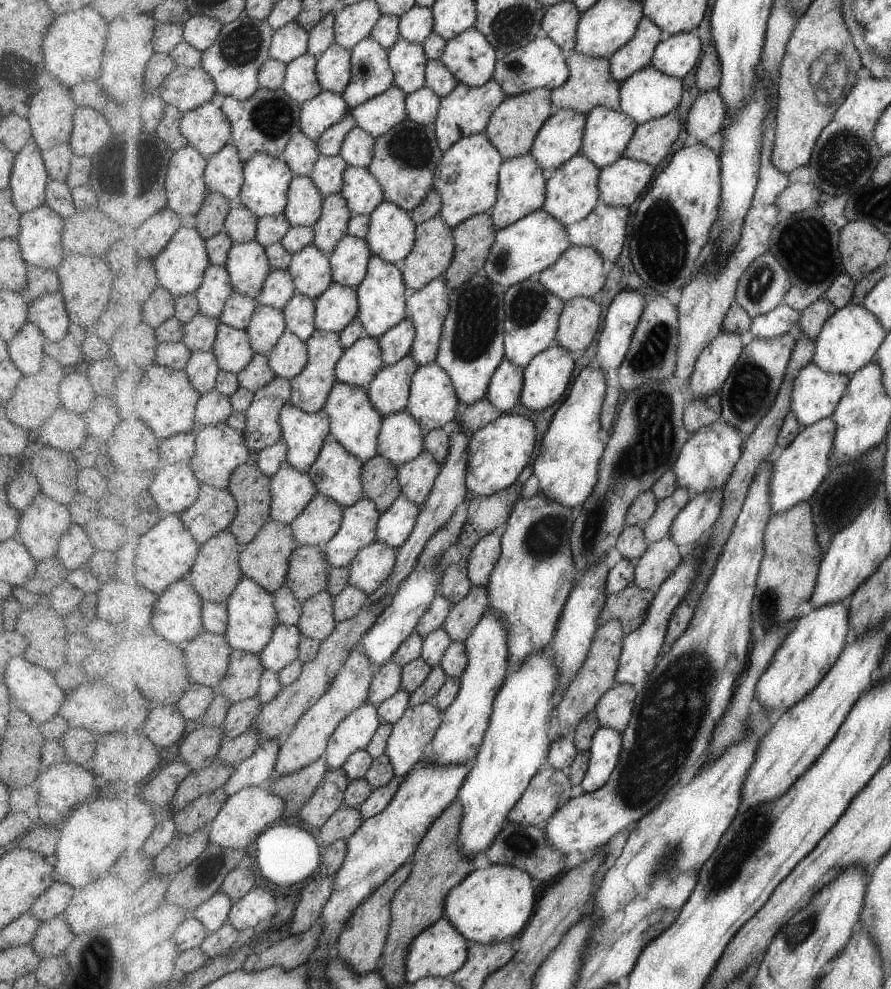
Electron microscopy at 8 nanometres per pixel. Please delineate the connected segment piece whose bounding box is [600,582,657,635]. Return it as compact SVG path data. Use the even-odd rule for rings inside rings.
M633 582L623 592L608 595L600 616L600 624L620 620L627 635L635 632L644 622L656 592L642 589Z

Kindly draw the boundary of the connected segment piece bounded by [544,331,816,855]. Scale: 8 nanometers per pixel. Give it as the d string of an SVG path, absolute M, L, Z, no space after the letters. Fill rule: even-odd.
M796 331L796 334L798 341L777 398L767 416L763 417L753 434L746 438L742 459L739 460L738 466L723 488L722 514L715 526L703 538L703 541L708 542L708 550L702 572L690 594L674 612L666 634L666 643L662 648L663 655L638 694L629 726L622 733L623 752L618 767L603 788L573 797L544 826L547 842L564 855L571 852L585 854L589 850L607 844L625 826L633 822L638 823L645 815L651 813L668 796L667 792L670 792L675 784L683 782L690 775L693 768L703 759L703 755L707 754L714 730L733 700L731 688L737 686L739 674L747 668L747 662L750 662L753 602L758 592L758 576L762 560L766 555L766 528L774 514L771 504L774 464L771 460L778 452L778 436L783 423L792 411L792 394L797 375L802 368L814 362L816 353L815 339L805 333L800 334Z

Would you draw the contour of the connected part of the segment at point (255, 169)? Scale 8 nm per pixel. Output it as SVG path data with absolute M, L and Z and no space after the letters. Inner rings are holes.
M262 152L254 154L253 158L245 163L245 183L238 203L251 209L251 212L254 212L259 219L269 215L283 215L288 203L290 184L296 175L291 167L281 158Z

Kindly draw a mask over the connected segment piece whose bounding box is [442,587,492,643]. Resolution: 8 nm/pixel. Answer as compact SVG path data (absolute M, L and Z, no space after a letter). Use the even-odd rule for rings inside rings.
M473 587L469 596L454 606L442 627L453 641L464 643L491 606L485 588Z

